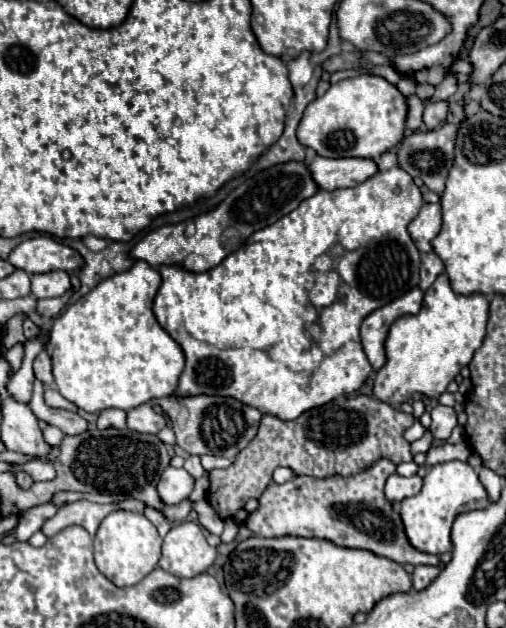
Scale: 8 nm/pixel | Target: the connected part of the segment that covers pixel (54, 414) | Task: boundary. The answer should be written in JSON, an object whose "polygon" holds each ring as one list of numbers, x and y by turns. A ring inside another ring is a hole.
{"polygon":[[34,380,34,392,32,392,32,400,30,400,30,408,32,412,38,416,38,420,48,422,50,426,60,428,64,434,80,434,86,430,86,420,80,418,76,412,70,410,58,410,58,408,50,408,46,406,44,398,44,384,40,380]]}

